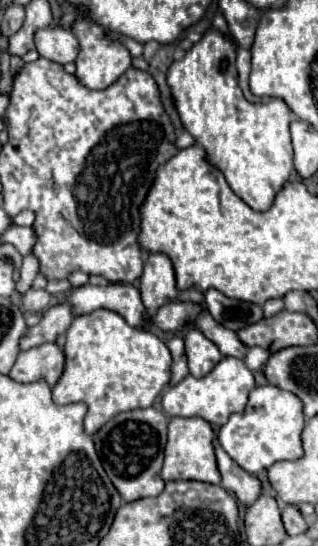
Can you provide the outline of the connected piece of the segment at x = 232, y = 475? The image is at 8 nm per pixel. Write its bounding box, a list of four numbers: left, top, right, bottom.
[216,448,262,506]

